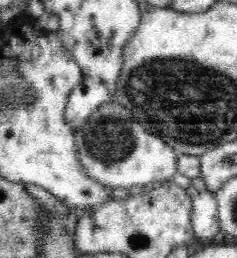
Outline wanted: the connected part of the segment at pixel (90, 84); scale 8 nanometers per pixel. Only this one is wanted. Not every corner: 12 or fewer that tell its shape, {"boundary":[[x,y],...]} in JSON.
{"boundary":[[82,77],[64,109],[77,128],[103,103],[113,100],[100,78]]}

